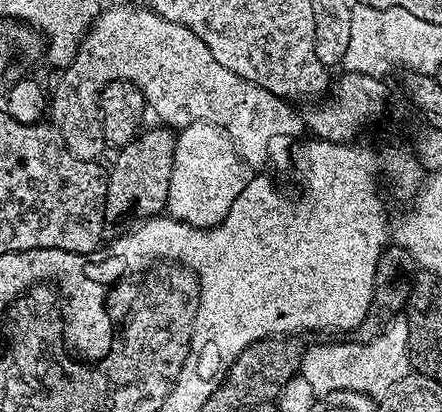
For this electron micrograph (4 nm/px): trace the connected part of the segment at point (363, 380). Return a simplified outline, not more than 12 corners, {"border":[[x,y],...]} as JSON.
{"border":[[406,317],[372,342],[328,341],[299,374],[317,396],[378,393],[411,362]]}

